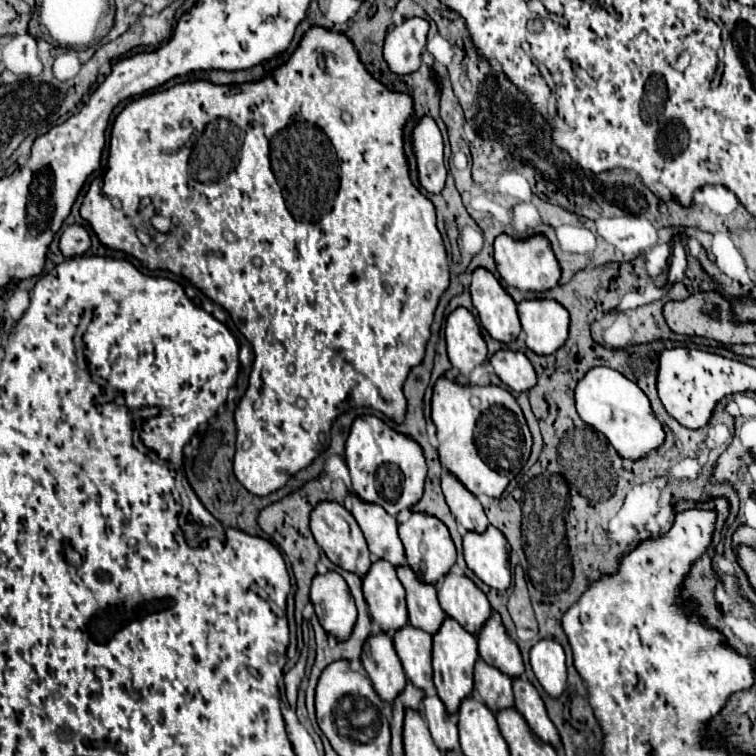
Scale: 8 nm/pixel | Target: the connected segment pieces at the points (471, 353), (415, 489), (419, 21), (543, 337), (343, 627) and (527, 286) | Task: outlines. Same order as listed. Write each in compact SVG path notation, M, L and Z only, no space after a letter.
M463 306L449 314L445 324L445 338L449 360L463 376L467 376L487 358L487 344L481 334L481 326L473 312Z
M365 414L353 420L347 438L345 460L351 470L351 490L365 502L383 506L391 516L411 508L421 498L423 482L427 476L423 448L411 436L399 434L377 416Z
M407 18L387 32L383 56L395 74L409 74L421 66L427 32L429 22L423 18Z
M531 298L517 304L525 344L537 354L553 354L569 330L569 312L551 298Z
M335 570L317 574L311 584L311 602L325 632L333 634L337 640L349 638L349 632L357 620L357 610L341 574Z
M499 234L495 238L495 262L497 262L499 276L509 286L515 286L519 290L543 292L543 290L553 288L561 278L561 266L545 234L531 234L525 240L515 240L509 234Z

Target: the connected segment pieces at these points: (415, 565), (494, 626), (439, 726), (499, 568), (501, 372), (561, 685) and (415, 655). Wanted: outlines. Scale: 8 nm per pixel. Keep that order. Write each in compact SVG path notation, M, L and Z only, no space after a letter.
M411 512L409 520L399 524L399 536L401 536L401 542L405 546L407 564L413 570L417 570L421 580L425 580L425 582L435 584L455 564L455 544L449 536L447 526L437 516L423 514L423 512Z
M491 610L491 616L487 618L487 622L477 634L477 642L479 642L479 656L487 664L499 668L511 678L517 678L525 672L521 650L511 640L499 612Z
M425 696L423 698L423 718L429 726L429 732L439 746L441 752L445 750L457 750L459 748L459 736L457 736L457 716L449 714L441 698Z
M487 526L485 532L465 532L463 534L463 554L467 566L491 588L505 590L511 584L511 568L509 568L509 542L503 532L495 526Z
M497 350L491 356L491 366L495 374L507 384L511 390L529 390L537 384L535 370L523 352L515 350Z
M541 640L531 648L531 668L549 696L561 696L565 690L567 672L565 652L557 640Z
M411 624L395 630L393 644L403 664L407 680L417 688L433 690L433 668L431 668L431 634Z

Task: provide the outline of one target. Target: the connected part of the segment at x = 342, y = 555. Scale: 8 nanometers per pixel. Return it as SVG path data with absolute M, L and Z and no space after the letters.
M333 500L317 502L317 506L311 510L311 532L313 532L313 538L317 540L317 544L323 548L323 552L327 554L327 558L333 564L341 566L343 570L355 572L359 576L367 574L367 570L371 566L371 552L365 544L363 532L357 526L355 518L339 502L333 502Z

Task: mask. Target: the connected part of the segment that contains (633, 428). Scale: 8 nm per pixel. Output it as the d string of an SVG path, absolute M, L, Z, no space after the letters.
M597 366L589 370L575 388L575 402L581 420L585 420L585 424L593 426L597 432L605 434L615 450L625 458L635 460L649 452L655 452L665 438L661 422L651 414L649 398L635 382L627 380L613 368Z

